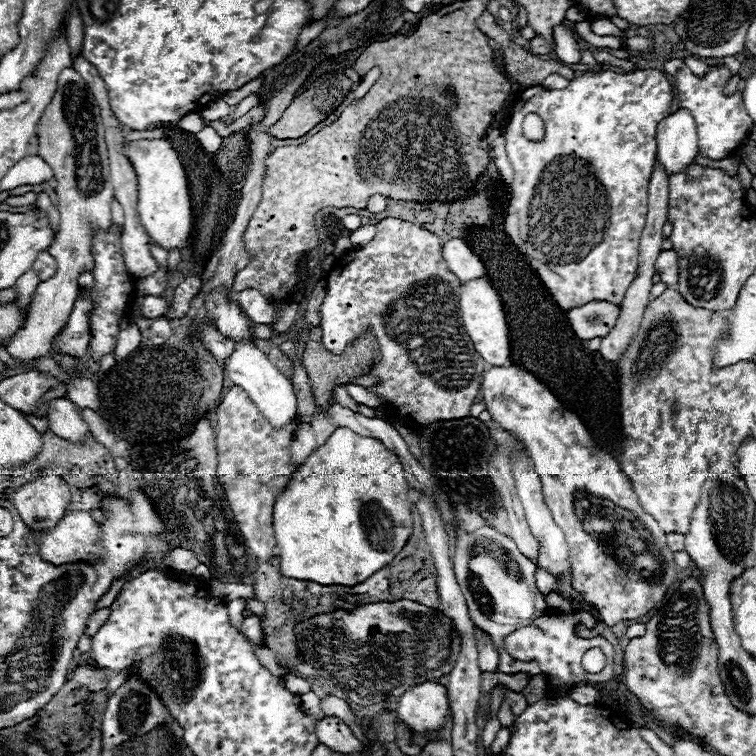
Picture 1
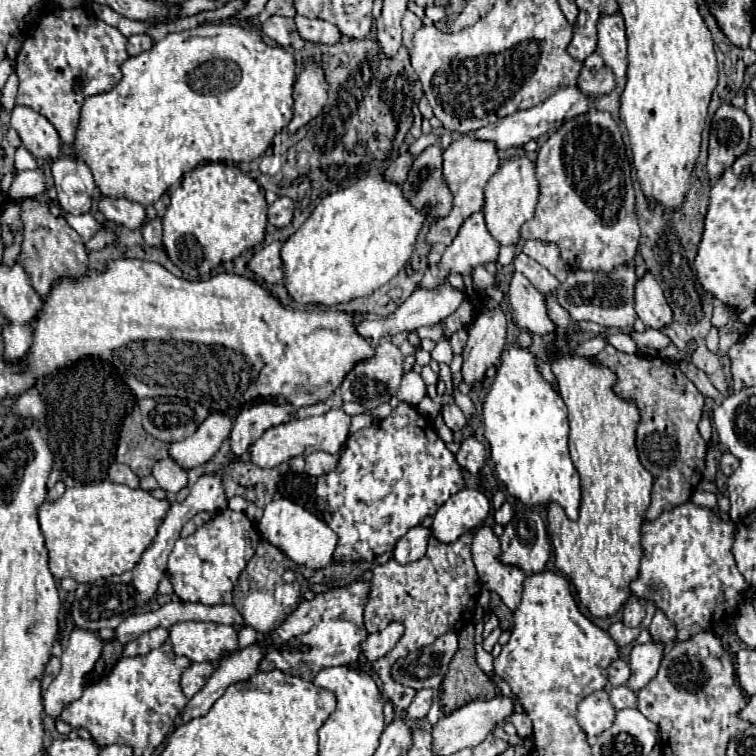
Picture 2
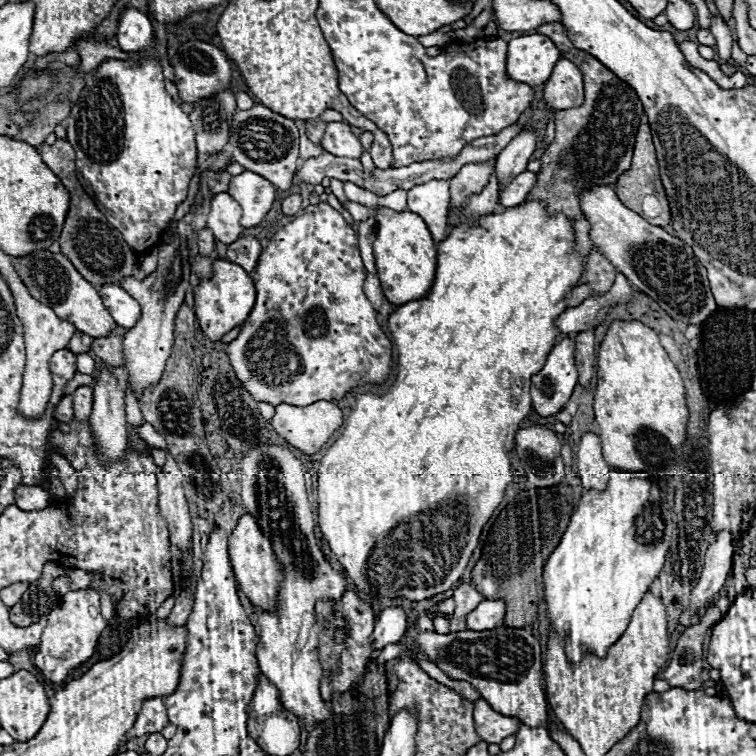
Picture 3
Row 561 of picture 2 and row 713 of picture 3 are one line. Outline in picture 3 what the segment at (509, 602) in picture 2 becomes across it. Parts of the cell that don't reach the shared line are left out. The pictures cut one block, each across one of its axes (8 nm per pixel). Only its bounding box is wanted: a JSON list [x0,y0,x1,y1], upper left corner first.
[474,700,518,744]

